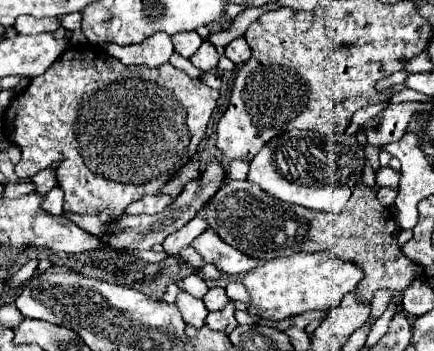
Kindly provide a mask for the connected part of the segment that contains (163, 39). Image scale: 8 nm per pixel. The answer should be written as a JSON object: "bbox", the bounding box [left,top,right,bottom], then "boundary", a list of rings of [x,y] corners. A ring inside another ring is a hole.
{"bbox":[105,33,173,67],"boundary":[[[155,33],[139,45],[105,45],[105,51],[119,59],[123,65],[147,65],[159,67],[173,55],[173,43],[167,33]]]}

